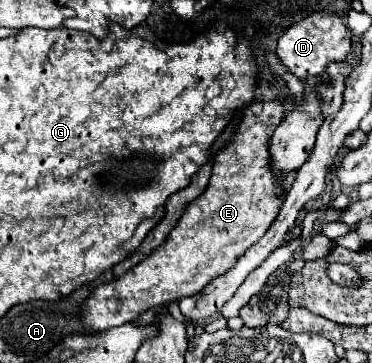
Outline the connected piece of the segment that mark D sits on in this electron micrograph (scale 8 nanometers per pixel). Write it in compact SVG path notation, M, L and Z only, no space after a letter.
M308 16L296 24L292 24L280 38L278 38L278 46L276 46L276 54L282 60L284 66L288 66L288 70L298 76L300 80L308 78L308 76L320 76L328 64L332 62L342 62L346 58L346 54L350 52L350 30L348 26L334 16L332 18L332 26L328 30L320 30L316 28L314 20Z

